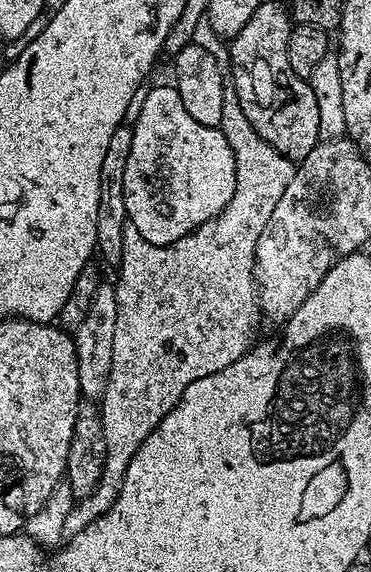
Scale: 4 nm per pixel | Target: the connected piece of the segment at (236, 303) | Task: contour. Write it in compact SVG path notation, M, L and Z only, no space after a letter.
M230 82L224 86L224 114L220 127L236 158L236 194L232 194L232 202L224 206L221 214L207 224L201 224L184 238L164 246L156 246L140 238L136 226L129 223L123 230L123 258L116 267L118 280L114 284L116 335L112 341L112 370L100 401L106 443L104 474L100 474L96 490L81 497L74 509L76 497L71 483L63 478L56 484L48 501L36 514L32 514L24 529L25 535L37 540L39 545L55 547L63 541L64 528L84 530L97 516L105 514L120 494L128 462L132 462L136 450L140 450L144 438L156 430L164 414L178 405L184 390L188 390L188 386L199 378L208 378L208 374L216 374L216 370L232 366L232 362L239 360L255 339L254 326L260 321L260 305L258 289L253 275L250 275L254 270L254 251L264 226L268 226L268 218L272 218L272 210L276 210L276 202L280 202L284 189L288 187L296 164L284 158L280 150L272 150L272 146L268 146L268 142L252 130L252 122L248 122L244 115L240 98Z

